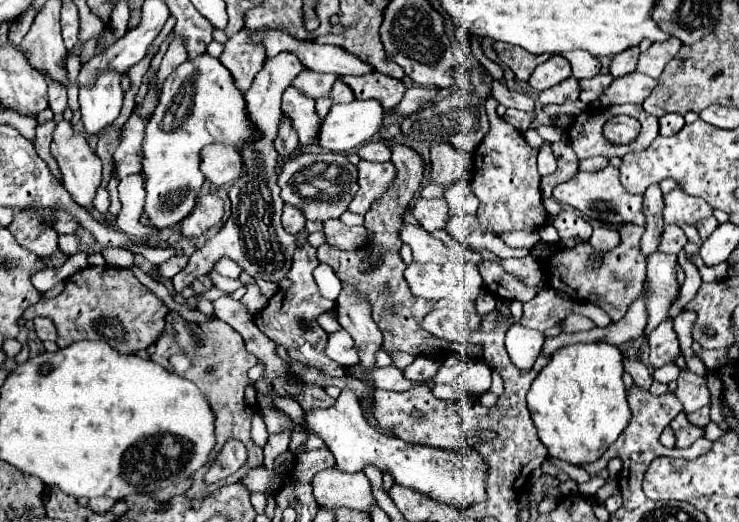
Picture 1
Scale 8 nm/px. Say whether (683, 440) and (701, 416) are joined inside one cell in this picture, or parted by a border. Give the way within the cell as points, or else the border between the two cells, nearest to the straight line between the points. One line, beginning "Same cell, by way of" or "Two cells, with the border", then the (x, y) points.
Two cells, with the border (686, 414), (691, 424), (695, 424), (695, 426), (700, 426), (704, 429)

